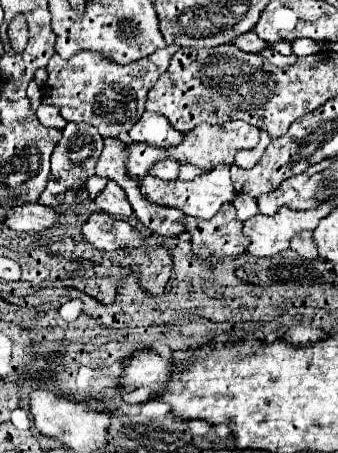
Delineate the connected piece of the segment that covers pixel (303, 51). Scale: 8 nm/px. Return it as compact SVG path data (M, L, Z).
M300 38L300 40L296 40L296 42L292 44L292 50L294 50L296 56L306 56L306 54L316 54L316 52L320 52L318 44L316 44L314 40L310 40L310 38Z

